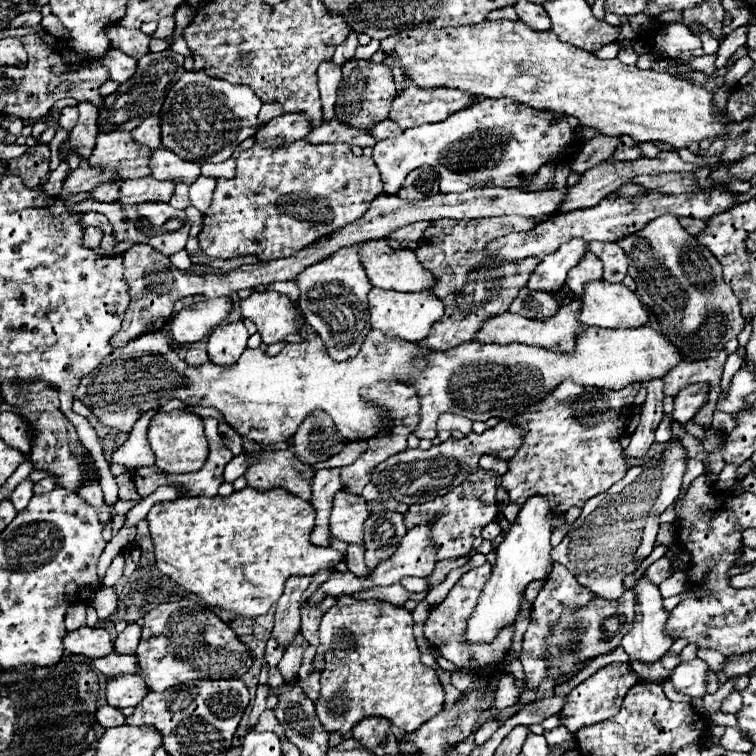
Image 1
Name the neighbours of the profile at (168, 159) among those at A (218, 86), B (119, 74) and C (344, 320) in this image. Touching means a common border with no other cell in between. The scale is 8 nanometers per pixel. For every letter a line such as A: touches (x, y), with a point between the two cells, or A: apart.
A: touches (180, 157)
B: apart
C: apart

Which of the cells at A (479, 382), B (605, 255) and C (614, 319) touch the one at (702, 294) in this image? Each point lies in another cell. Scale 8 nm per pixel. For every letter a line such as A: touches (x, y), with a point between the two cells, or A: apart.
A: touches (672, 343)
B: touches (625, 254)
C: touches (639, 299)

